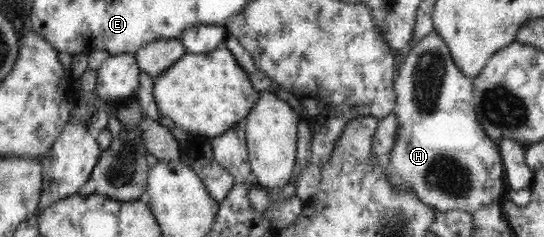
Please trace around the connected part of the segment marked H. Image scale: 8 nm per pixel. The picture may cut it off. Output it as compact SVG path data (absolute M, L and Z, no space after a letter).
M435 30L412 47L399 69L394 89L393 113L398 120L398 129L390 150L390 161L384 164L388 182L398 191L408 190L416 194L418 200L440 212L461 209L473 214L484 205L501 199L505 170L498 142L492 141L478 121L473 100L473 78L466 77L456 67L446 42Z

